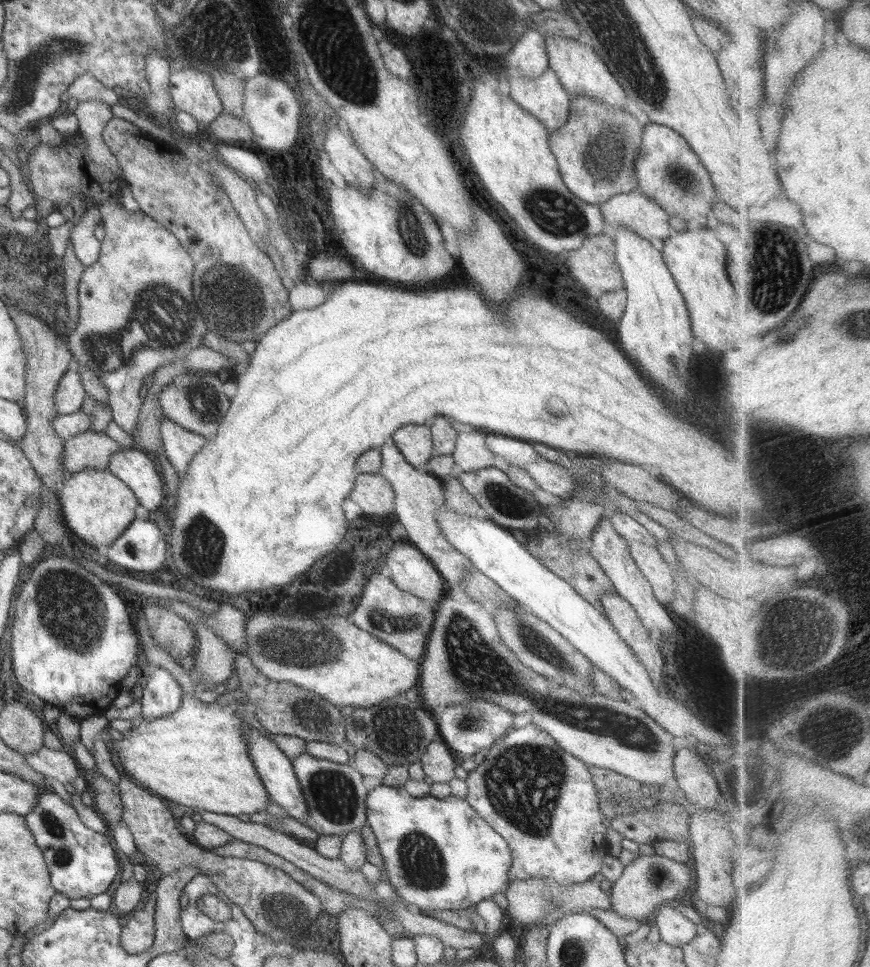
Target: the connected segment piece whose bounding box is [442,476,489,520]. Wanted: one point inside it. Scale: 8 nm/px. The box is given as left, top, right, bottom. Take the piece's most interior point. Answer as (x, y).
(457, 498)

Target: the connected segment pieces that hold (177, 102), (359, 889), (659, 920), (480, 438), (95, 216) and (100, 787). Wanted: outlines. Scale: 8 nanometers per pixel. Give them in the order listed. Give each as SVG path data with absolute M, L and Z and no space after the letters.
M200 69L172 70L168 90L175 108L191 114L198 122L212 123L224 113L212 77Z
M195 810L204 822L214 825L224 832L230 834L235 840L264 848L285 860L288 860L292 865L304 870L307 874L310 874L313 878L334 886L343 892L348 892L357 898L365 900L367 896L376 894L376 885L372 887L372 883L366 880L365 876L360 870L354 871L347 868L339 859L324 858L316 852L311 844L304 844L297 842L294 838L287 836L287 834L278 833L273 829L270 829L264 824L258 824L252 821L244 822L238 817L228 816L228 814L216 814L207 810Z
M663 904L657 911L654 922L658 926L661 940L665 943L680 947L689 943L697 935L698 928L702 928L667 904Z
M482 431L459 433L451 455L463 472L476 472L494 466L495 454L486 445L486 434Z
M96 206L87 208L79 221L70 230L69 240L72 241L74 253L85 267L98 260L101 251L101 241L94 235L95 228L100 225L100 214Z
M88 771L87 773L86 779L93 793L93 810L111 830L118 825L122 812L124 812L119 786L108 780L100 771L96 773Z

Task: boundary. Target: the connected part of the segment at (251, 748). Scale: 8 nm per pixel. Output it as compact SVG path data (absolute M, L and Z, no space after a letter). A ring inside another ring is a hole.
M246 723L246 728L242 733L246 737L248 757L252 759L252 763L256 766L256 772L260 775L262 785L266 788L269 798L272 798L274 803L280 804L290 817L302 822L308 816L308 804L306 804L306 798L304 798L302 787L296 778L290 758L272 740L249 724Z

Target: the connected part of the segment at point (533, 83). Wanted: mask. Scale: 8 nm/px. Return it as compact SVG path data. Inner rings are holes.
M552 69L532 78L511 73L509 84L509 95L514 102L542 121L549 132L568 121L572 96L562 87Z

